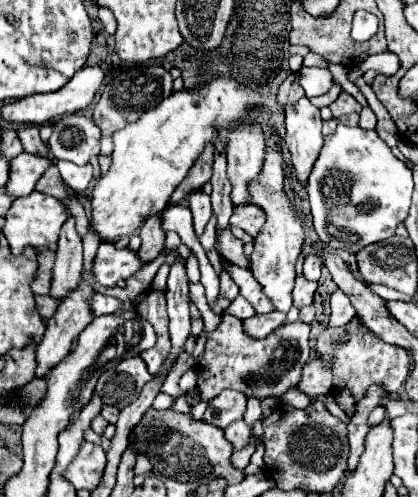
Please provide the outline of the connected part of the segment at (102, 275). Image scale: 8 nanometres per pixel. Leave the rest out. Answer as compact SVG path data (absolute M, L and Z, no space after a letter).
M102 241L94 259L94 275L100 285L116 287L120 279L128 279L146 267L146 261L140 259L138 251L130 247L116 249L110 241Z

